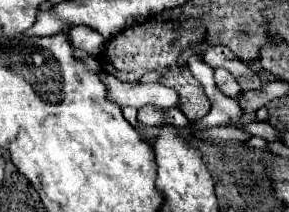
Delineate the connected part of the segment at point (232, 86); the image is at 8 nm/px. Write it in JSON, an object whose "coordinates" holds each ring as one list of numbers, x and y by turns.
{"coordinates":[[215,69,215,83,229,97,239,97,239,93,241,93,237,79,227,69]]}

